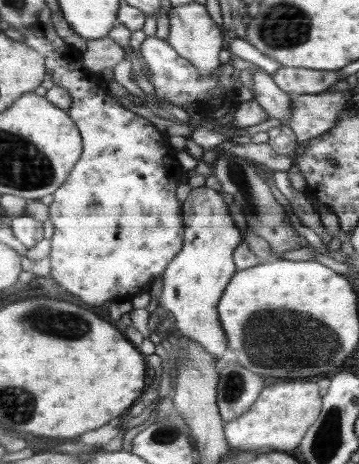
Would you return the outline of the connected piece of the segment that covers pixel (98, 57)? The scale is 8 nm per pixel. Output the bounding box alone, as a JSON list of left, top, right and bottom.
[82,38,125,74]

